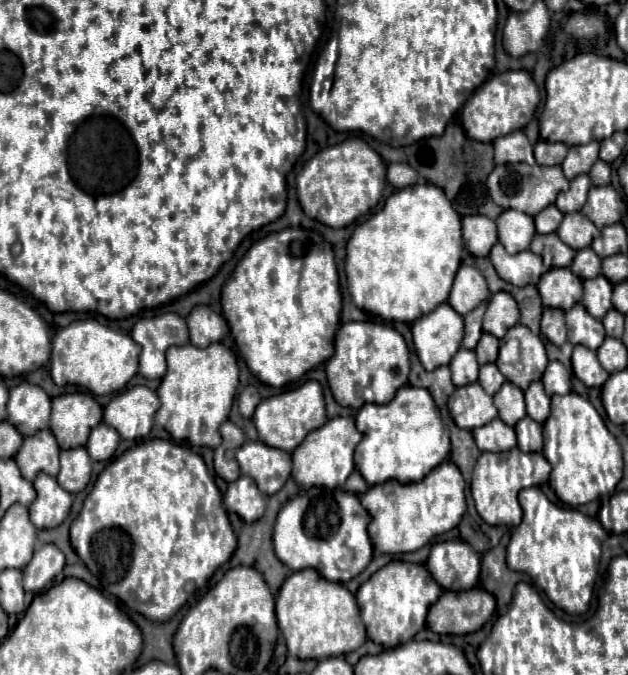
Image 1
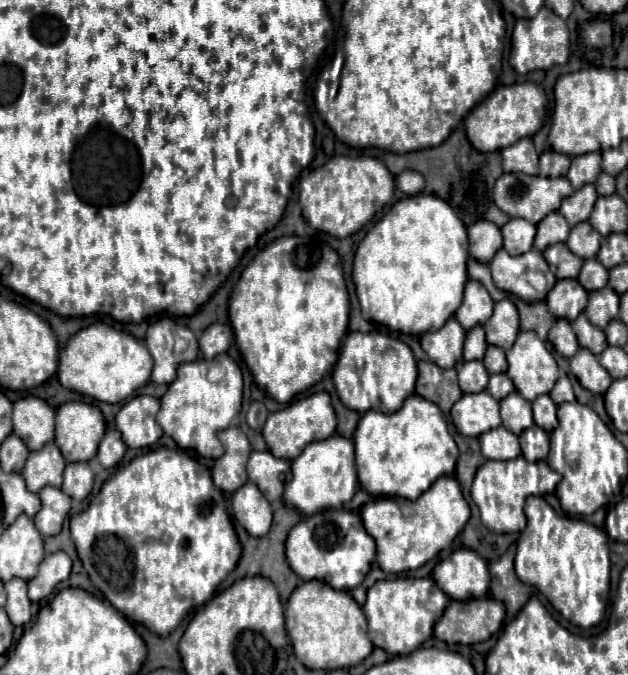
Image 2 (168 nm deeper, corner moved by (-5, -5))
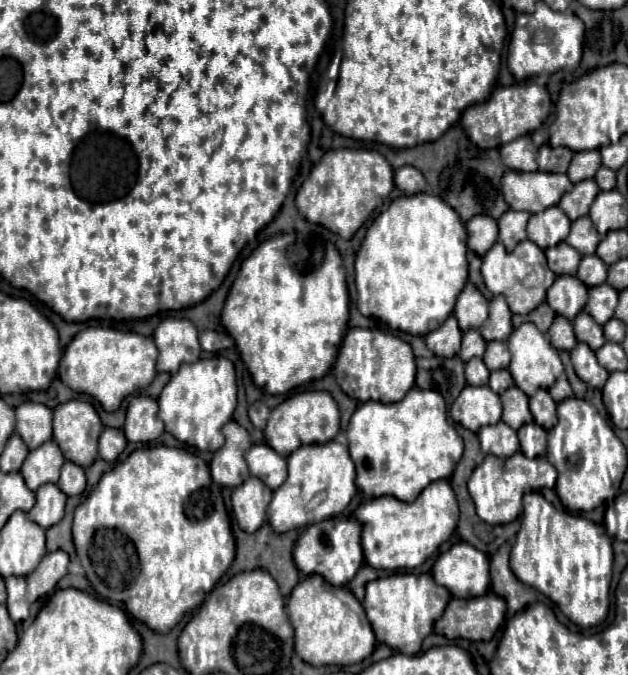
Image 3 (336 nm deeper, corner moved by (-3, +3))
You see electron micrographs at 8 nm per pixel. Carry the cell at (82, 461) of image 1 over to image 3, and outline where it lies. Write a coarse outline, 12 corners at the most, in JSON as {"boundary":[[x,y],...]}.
{"boundary":[[66,462],[58,488],[78,496],[86,488],[84,468]]}

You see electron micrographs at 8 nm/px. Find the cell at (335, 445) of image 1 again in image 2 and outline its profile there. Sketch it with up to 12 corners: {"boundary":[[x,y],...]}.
{"boundary":[[352,440],[308,444],[282,494],[312,516],[358,490]]}

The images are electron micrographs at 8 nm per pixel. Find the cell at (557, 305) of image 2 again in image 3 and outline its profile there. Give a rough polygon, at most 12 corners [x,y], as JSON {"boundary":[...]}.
{"boundary":[[558,276],[546,302],[572,320],[588,298],[576,276]]}

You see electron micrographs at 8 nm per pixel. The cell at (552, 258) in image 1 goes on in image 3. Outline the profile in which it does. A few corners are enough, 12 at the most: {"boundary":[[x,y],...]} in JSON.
{"boundary":[[566,242],[546,250],[554,274],[576,274],[580,254]]}

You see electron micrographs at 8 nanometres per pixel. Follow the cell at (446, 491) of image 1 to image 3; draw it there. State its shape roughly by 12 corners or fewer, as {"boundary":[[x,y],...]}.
{"boundary":[[448,480],[362,502],[372,568],[416,568],[458,524]]}

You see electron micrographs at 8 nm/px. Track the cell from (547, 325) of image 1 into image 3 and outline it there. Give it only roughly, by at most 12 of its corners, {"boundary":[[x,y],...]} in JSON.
{"boundary":[[556,316],[548,338],[558,350],[572,350],[576,334],[572,322]]}

